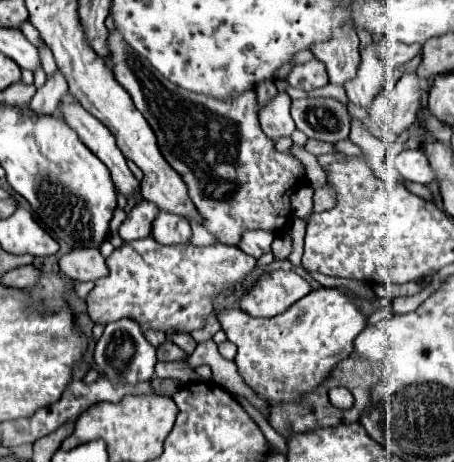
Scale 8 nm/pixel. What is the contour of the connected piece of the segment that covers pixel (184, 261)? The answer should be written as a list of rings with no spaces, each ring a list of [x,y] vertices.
[[[146,237],[114,249],[106,265],[110,273],[98,279],[88,295],[90,319],[100,325],[132,319],[142,331],[154,329],[170,335],[204,329],[208,317],[216,313],[216,297],[242,285],[256,259],[232,245],[158,245],[152,237]]]

